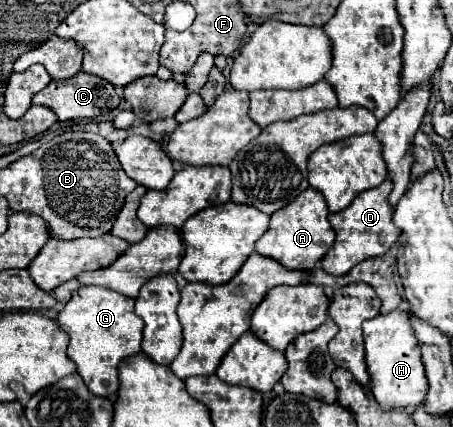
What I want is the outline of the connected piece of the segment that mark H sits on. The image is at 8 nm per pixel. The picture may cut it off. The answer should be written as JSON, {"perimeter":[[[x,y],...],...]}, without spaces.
{"perimeter":[[[392,310],[388,314],[378,314],[376,318],[364,322],[364,344],[366,344],[366,364],[370,372],[370,384],[376,400],[382,408],[404,408],[418,406],[428,392],[428,382],[424,374],[424,364],[420,358],[420,346],[410,324],[410,314],[406,310]]]}

